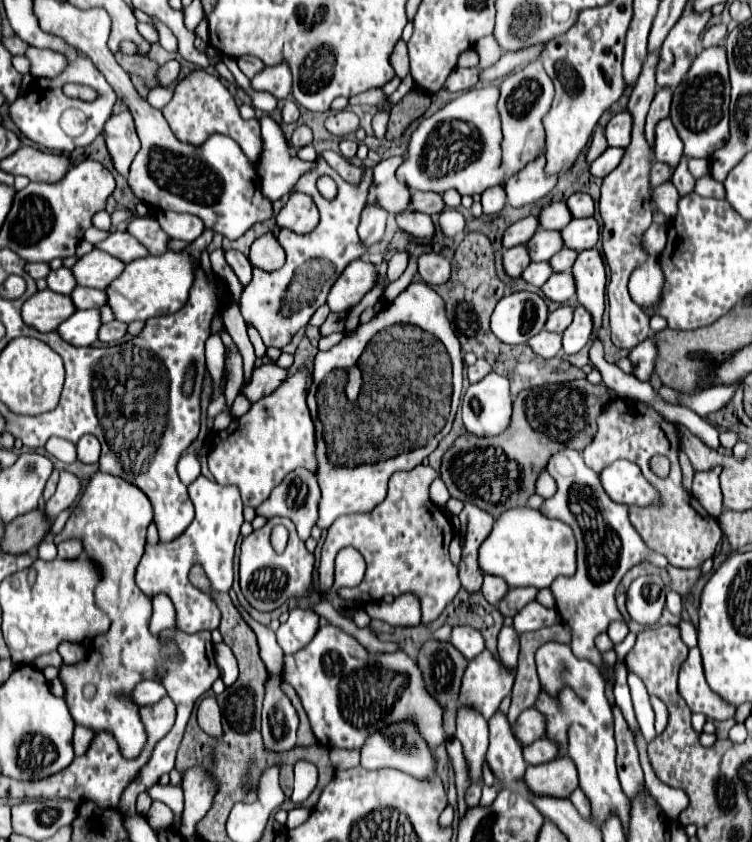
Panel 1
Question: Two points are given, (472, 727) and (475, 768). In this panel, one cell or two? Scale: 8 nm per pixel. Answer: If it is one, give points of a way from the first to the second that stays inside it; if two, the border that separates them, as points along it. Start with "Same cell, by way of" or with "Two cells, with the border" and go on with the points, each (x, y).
Same cell, by way of (479, 733)

